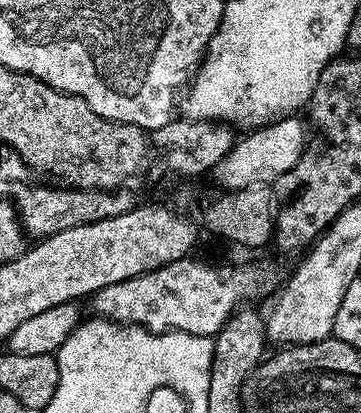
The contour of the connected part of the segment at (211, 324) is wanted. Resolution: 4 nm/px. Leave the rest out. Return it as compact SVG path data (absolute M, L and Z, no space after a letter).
M193 259L176 260L153 272L144 272L94 292L91 297L97 311L94 313L116 324L138 324L148 332L186 332L216 337L220 328L240 309L237 308L240 304L272 297L283 284L283 275L273 264L221 264L216 268Z

